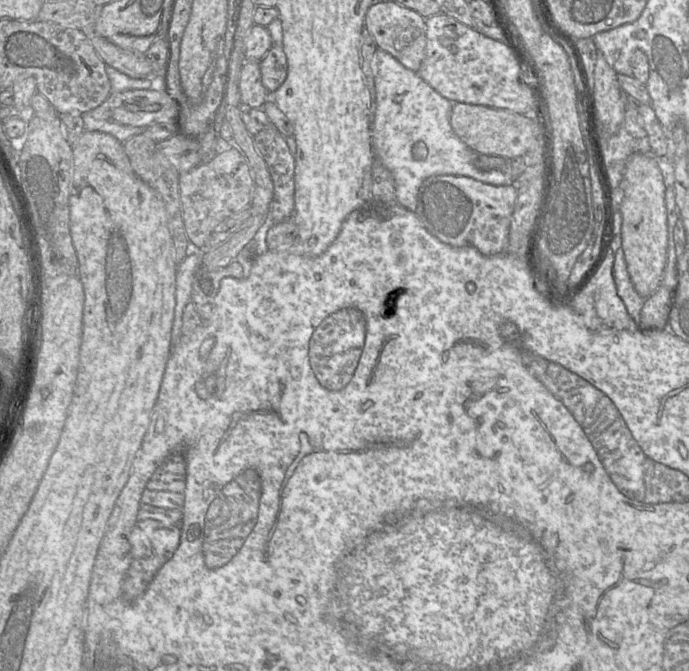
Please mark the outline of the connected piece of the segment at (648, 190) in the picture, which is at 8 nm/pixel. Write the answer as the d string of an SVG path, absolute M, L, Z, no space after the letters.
M648 154L631 155L626 162L620 187L623 191L620 205L621 247L634 288L642 297L648 298L662 281L668 250L666 188L657 162Z

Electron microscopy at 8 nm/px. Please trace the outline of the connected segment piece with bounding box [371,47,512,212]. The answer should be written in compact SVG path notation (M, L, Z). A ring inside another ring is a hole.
M380 49L371 60L374 78L376 110L371 124L373 145L377 159L390 170L395 182L397 202L414 212L417 207L418 190L424 180L437 175L466 176L494 186L511 185L509 174L499 169L483 171L475 166L478 154L470 149L453 131L450 116L454 103L443 97L417 73L403 66L395 57Z

